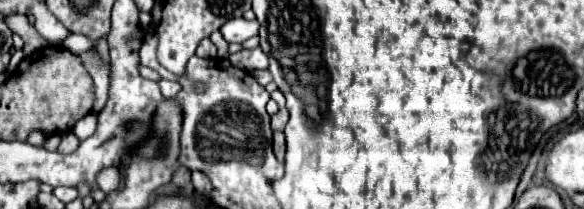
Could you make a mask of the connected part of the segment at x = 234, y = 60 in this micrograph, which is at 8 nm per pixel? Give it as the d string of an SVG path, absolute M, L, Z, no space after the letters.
M262 48L254 50L242 50L238 54L230 54L230 64L238 66L240 70L252 72L252 70L266 70L268 68L268 56L262 52Z

